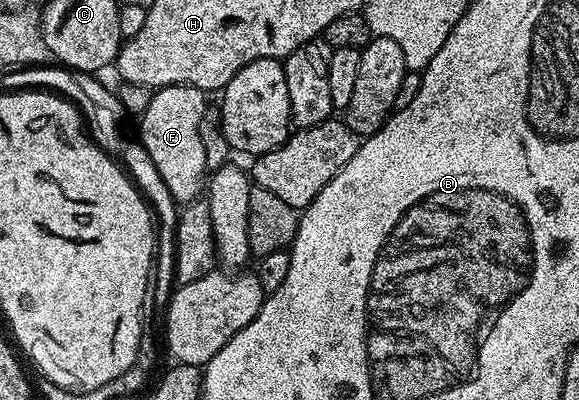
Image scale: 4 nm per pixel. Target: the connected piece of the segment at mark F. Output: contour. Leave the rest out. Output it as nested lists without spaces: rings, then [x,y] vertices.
[[[174,84],[158,89],[147,104],[143,117],[137,124],[139,141],[157,166],[162,181],[169,188],[169,194],[180,205],[200,199],[209,173],[205,162],[205,146],[201,142],[203,114],[208,111],[208,97],[200,88],[188,84]]]

